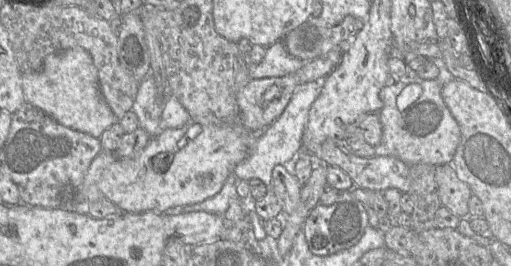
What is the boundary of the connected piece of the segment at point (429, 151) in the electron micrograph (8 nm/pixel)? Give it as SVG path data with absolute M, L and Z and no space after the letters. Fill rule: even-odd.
M407 67L404 78L399 82L393 81L389 75L386 85L379 93L383 102L383 107L378 112L382 124L382 139L379 146L374 146L377 148L377 154L392 155L409 166L415 164L437 166L451 163L460 141L460 129L441 96L443 85L450 79L456 78L437 77L436 79L424 80L409 67Z

